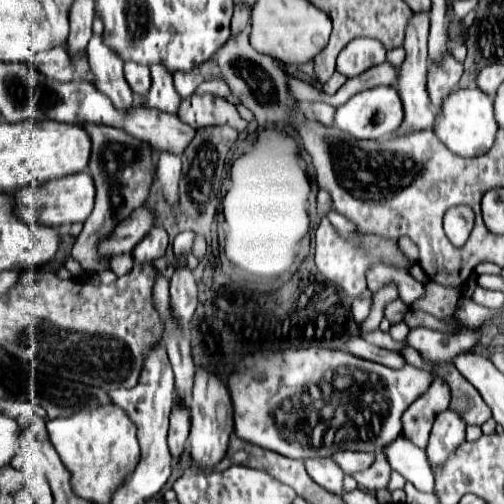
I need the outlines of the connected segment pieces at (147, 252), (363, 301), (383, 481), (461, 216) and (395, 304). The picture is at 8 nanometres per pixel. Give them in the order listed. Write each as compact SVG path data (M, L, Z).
M155 226L145 240L141 240L133 250L133 260L139 264L153 264L157 258L165 256L169 242L167 232L161 226Z
M355 298L353 300L353 318L357 324L361 324L369 316L371 306L373 306L373 298Z
M379 452L375 464L373 464L371 468L363 470L363 472L353 474L353 478L357 480L357 484L359 484L361 488L375 492L375 490L381 490L381 488L387 486L387 482L389 482L389 474L391 474L391 468L389 468L389 464L387 464L383 452Z
M467 206L451 208L445 214L443 224L445 224L445 232L447 232L447 238L451 240L451 244L463 246L471 234L471 228L473 228L473 212Z
M399 298L397 300L393 300L393 302L389 302L389 318L393 320L393 322L401 322L403 320L403 316L407 314L407 304L405 302L401 302Z

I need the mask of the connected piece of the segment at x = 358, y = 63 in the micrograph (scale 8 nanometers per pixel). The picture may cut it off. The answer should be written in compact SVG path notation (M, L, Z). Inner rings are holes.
M355 38L351 40L337 58L337 72L345 78L355 78L357 74L383 64L385 48L373 38Z

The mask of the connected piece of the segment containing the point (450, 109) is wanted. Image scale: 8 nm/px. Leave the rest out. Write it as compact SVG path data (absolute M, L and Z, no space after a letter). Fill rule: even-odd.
M461 88L453 92L441 108L441 114L437 116L435 122L435 134L437 138L455 154L459 156L481 156L487 154L495 142L499 126L493 114L493 98L489 98L483 90L479 88Z

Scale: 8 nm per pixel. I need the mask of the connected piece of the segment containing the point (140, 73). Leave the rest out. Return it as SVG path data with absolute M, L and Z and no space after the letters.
M125 62L125 80L129 82L129 86L135 94L147 94L149 92L151 78L149 78L147 66L141 66L137 62Z

